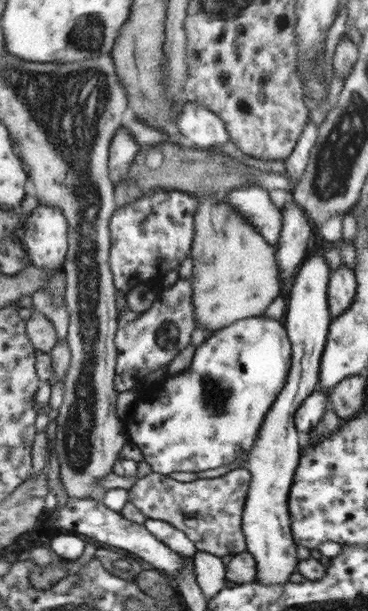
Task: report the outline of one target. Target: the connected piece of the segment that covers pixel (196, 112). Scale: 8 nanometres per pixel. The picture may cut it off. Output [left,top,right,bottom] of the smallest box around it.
[178,102,231,149]

